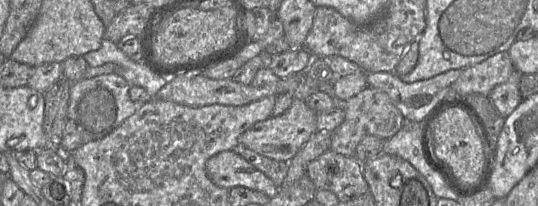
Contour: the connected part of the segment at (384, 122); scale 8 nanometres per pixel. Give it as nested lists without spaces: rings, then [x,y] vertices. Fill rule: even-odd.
[[[367,87],[345,102],[339,102],[337,107],[344,109],[345,118],[332,132],[330,150],[346,157],[355,157],[356,148],[364,136],[373,135],[388,140],[403,127],[405,122],[403,114],[389,96],[377,88]]]

